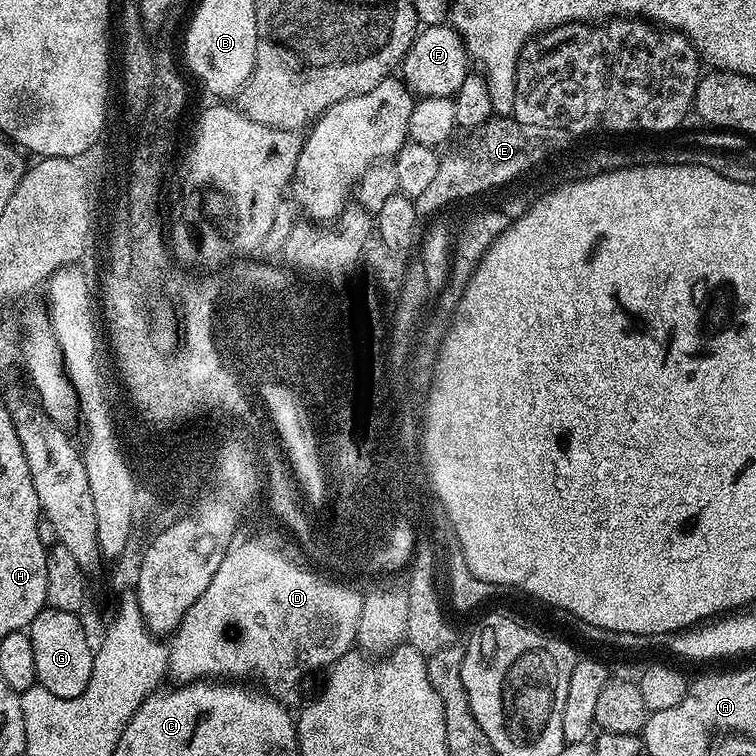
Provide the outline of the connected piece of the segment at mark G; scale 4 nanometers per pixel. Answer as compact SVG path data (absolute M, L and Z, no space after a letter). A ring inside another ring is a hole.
M46 606L26 630L34 646L36 684L50 694L58 694L58 698L78 698L90 682L94 644L88 641L88 632L79 619L77 613Z

